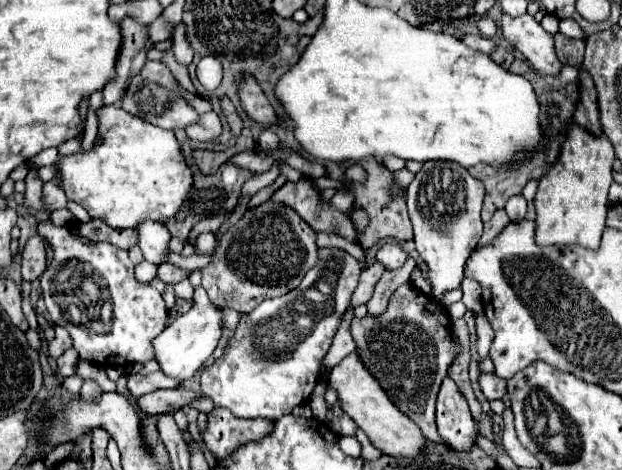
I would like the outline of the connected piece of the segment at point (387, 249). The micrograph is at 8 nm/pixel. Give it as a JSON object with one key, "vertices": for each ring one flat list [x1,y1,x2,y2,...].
{"vertices":[[382,243,376,251,376,261,382,263,386,269,398,269,406,261,408,253,398,243]]}

